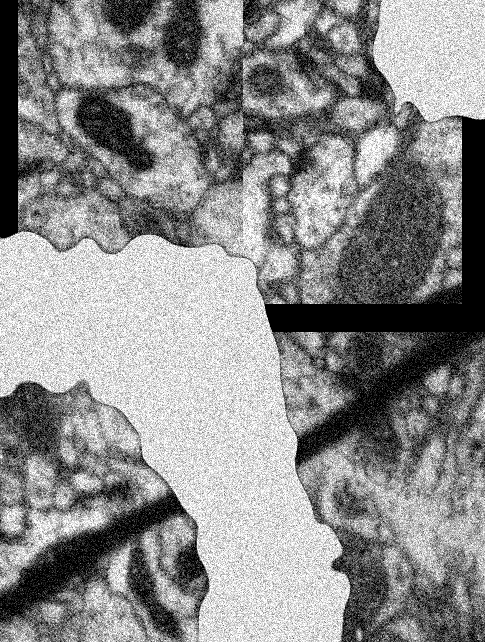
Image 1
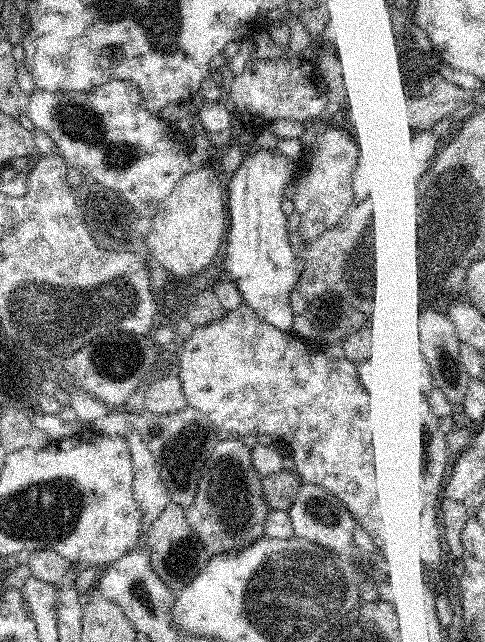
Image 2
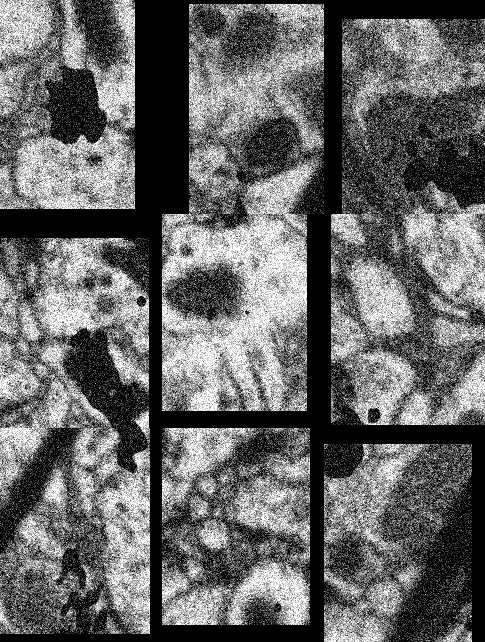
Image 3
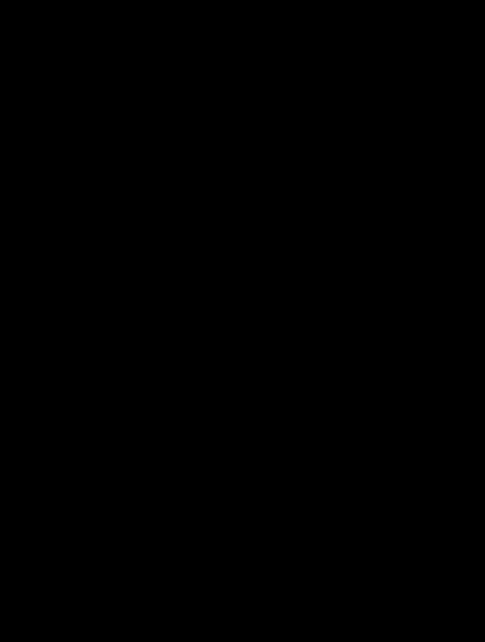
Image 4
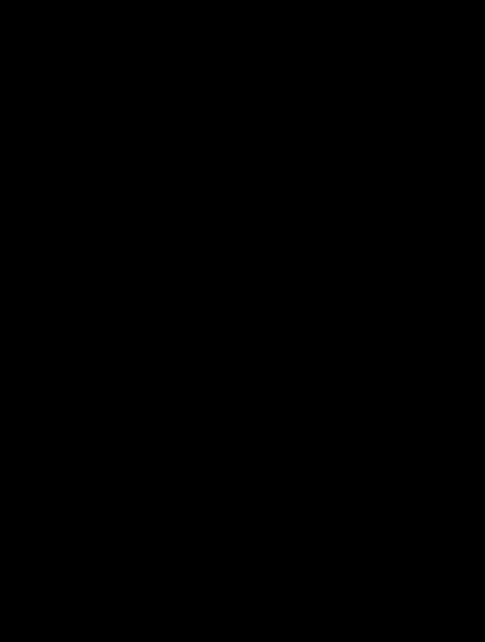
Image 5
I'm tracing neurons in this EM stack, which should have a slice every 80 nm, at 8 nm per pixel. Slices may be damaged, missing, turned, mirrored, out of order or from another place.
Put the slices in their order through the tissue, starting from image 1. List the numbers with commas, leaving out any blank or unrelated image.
1, 2, 3

